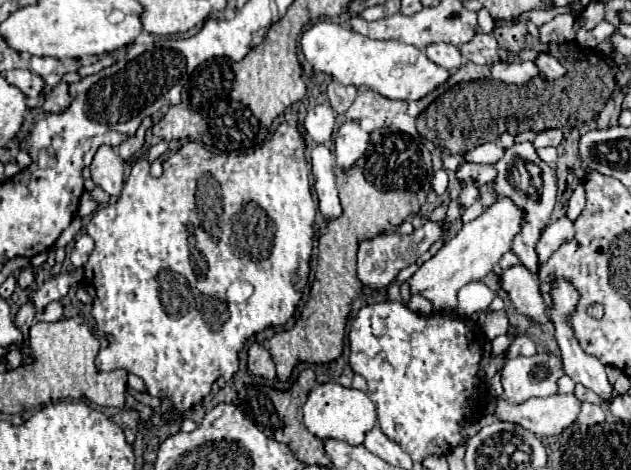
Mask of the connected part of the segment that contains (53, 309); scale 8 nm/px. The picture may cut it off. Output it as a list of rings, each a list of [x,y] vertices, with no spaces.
[[[50,302],[44,310],[36,312],[36,322],[56,322],[62,318],[62,304]]]

